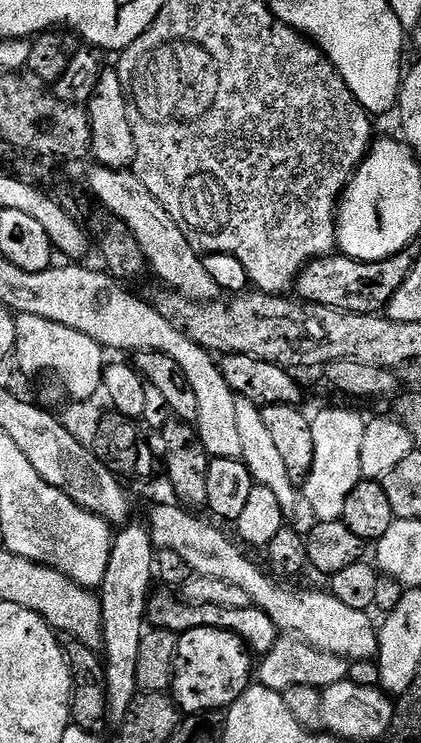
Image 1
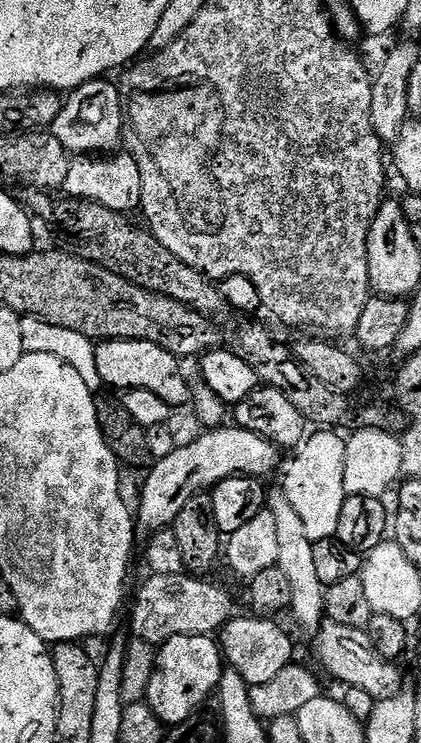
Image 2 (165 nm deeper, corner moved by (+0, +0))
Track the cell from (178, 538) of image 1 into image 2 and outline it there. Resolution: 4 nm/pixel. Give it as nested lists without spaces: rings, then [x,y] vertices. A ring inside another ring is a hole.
[[[325,619],[314,648],[323,668],[341,685],[358,687],[370,694],[375,700],[384,699],[401,689],[402,678],[399,670],[391,661],[378,654],[365,629],[342,626],[341,623]]]

